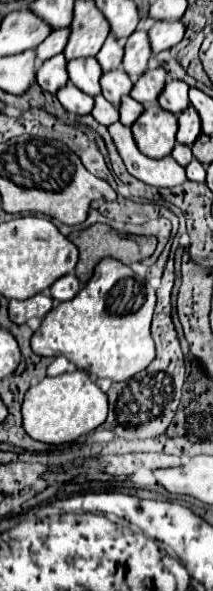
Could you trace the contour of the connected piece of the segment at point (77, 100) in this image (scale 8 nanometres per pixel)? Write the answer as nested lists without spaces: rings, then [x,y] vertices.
[[[66,84],[56,92],[58,100],[70,114],[90,114],[94,108],[94,98],[86,96],[82,90],[74,88],[74,84]]]

